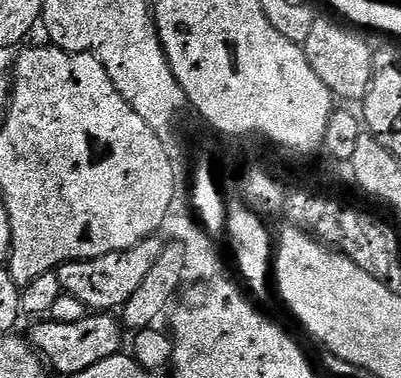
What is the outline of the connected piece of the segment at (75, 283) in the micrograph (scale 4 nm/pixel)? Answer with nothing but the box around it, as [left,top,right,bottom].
[56,235,166,311]

